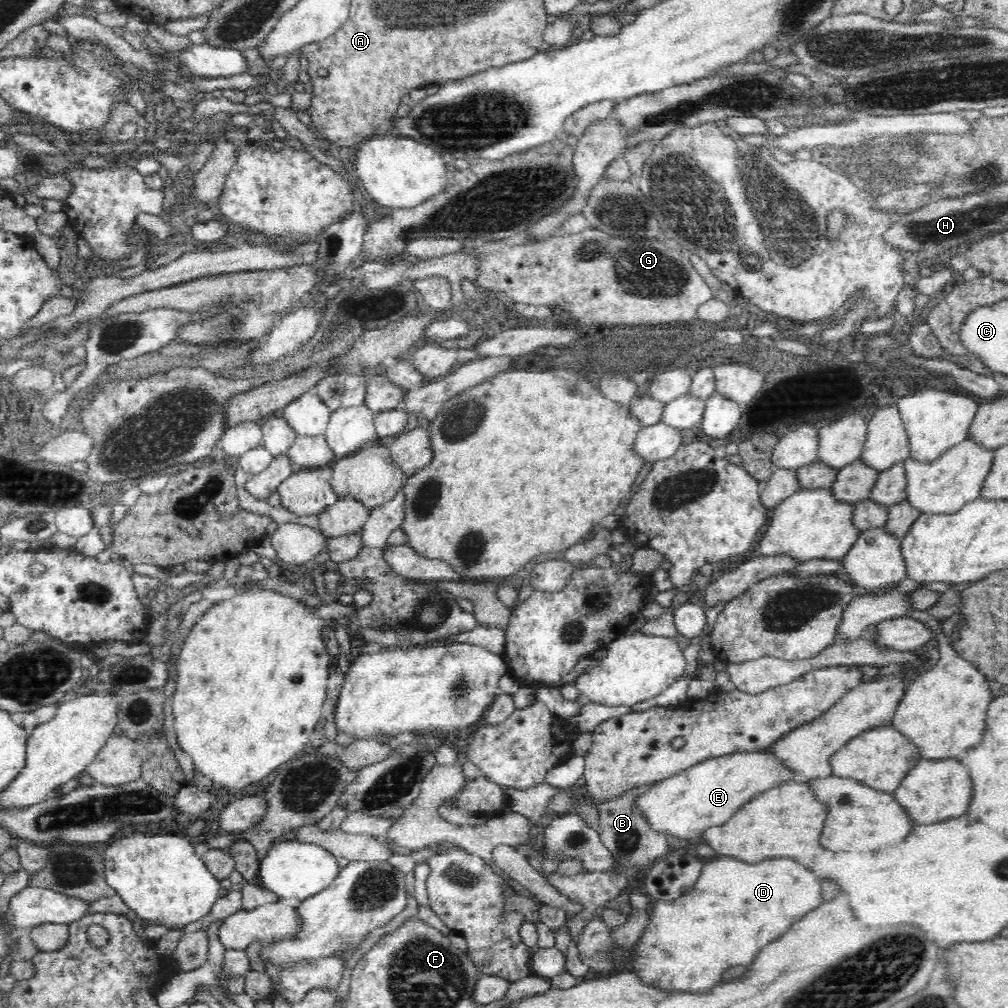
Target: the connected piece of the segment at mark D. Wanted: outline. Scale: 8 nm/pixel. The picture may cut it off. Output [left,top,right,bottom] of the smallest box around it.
[638,856,822,994]

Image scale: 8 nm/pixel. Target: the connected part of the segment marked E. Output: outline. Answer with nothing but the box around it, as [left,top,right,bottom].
[636,747,799,842]

